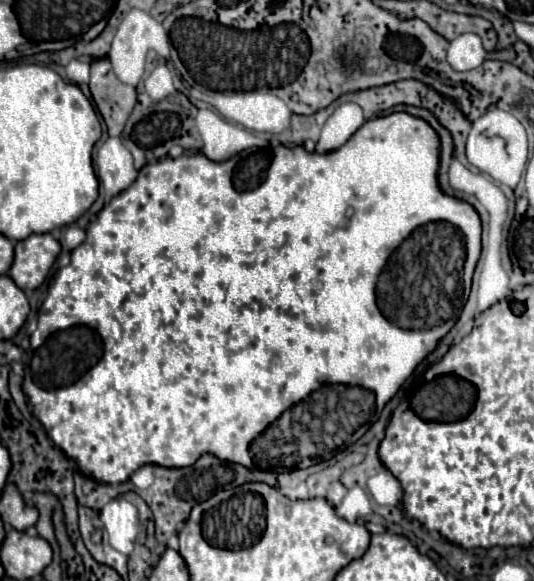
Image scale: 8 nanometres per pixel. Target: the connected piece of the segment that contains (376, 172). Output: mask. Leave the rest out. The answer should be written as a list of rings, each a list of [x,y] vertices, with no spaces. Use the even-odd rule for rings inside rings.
[[[404,112],[368,120],[342,148],[328,154],[308,152],[304,146],[268,146],[260,150],[244,150],[226,162],[210,162],[204,154],[196,154],[166,158],[144,166],[138,172],[136,182],[126,188],[126,192],[112,198],[90,224],[86,242],[72,252],[70,264],[56,274],[48,298],[40,308],[38,330],[42,334],[42,346],[38,346],[32,358],[24,362],[22,384],[22,390],[32,404],[32,414],[42,422],[54,446],[74,460],[84,476],[92,476],[106,484],[122,484],[146,464],[166,468],[192,466],[206,452],[250,470],[254,466],[258,470],[276,466],[306,468],[354,444],[370,428],[372,418],[374,422],[378,420],[384,404],[398,392],[414,368],[454,326],[452,306],[456,310],[460,302],[464,306],[471,291],[472,276],[480,257],[482,226],[478,228],[478,214],[470,204],[440,192],[436,170],[436,132],[424,120]],[[440,316],[442,324],[438,324],[438,328],[428,328],[432,326],[428,320],[440,320]]]

